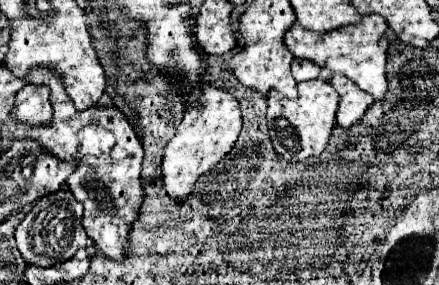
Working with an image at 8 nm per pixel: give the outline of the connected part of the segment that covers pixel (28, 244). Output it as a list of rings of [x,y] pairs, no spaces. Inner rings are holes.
[[[56,204],[56,208],[32,208],[16,228],[16,244],[24,260],[32,266],[52,266],[70,260],[80,248],[92,246],[92,240],[82,228],[82,216],[76,212],[60,212],[60,208],[76,208],[76,204]],[[52,232],[52,236],[48,236]]]

